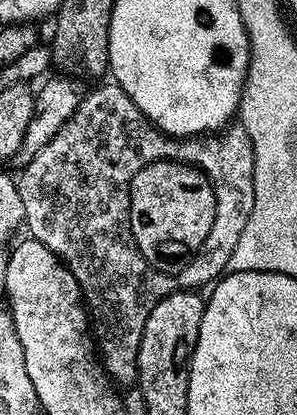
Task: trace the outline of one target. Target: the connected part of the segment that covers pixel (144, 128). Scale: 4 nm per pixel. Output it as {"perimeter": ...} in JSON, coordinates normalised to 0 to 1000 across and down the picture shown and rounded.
{"perimeter":[[[360,198],[340,212],[313,217],[300,231],[286,229],[273,239],[269,251],[249,265],[242,282],[222,294],[222,304],[209,304],[209,313],[195,313],[195,323],[182,323],[182,333],[168,333],[168,342],[155,352],[141,352],[131,366],[98,395],[77,398],[71,424],[61,424],[67,465],[74,467],[74,492],[81,496],[81,540],[98,549],[104,576],[141,583],[141,593],[155,593],[202,627],[215,629],[215,639],[242,653],[249,670],[269,682],[269,711],[283,716],[283,728],[303,761],[303,800],[316,812],[320,827],[330,831],[330,865],[350,880],[354,896],[394,928],[418,925],[431,930],[461,913],[458,875],[465,872],[465,843],[478,824],[478,805],[492,795],[492,766],[505,766],[505,747],[519,747],[519,737],[532,737],[532,728],[545,728],[545,718],[559,718],[572,706],[596,701],[593,665],[562,655],[522,651],[505,631],[468,607],[465,593],[455,588],[451,564],[441,561],[441,439],[444,431],[481,402],[525,386],[556,381],[589,381],[599,388],[643,390],[650,398],[684,407],[690,422],[710,434],[724,451],[727,467],[727,523],[721,540],[707,547],[707,559],[694,569],[694,578],[680,583],[670,600],[650,607],[640,624],[623,634],[620,643],[599,655],[599,667],[623,696],[673,699],[684,684],[710,687],[717,680],[744,672],[768,655],[768,634],[788,612],[788,593],[801,593],[801,573],[815,573],[815,564],[828,554],[828,535],[842,535],[848,508],[855,506],[855,361],[848,342],[835,323],[815,304],[781,304],[764,313],[744,316],[724,333],[582,333],[552,325],[522,299],[502,294],[492,275],[478,275],[478,265],[465,265],[465,255],[444,243],[438,227],[424,227],[424,217],[411,217],[401,202],[387,198]]]}

